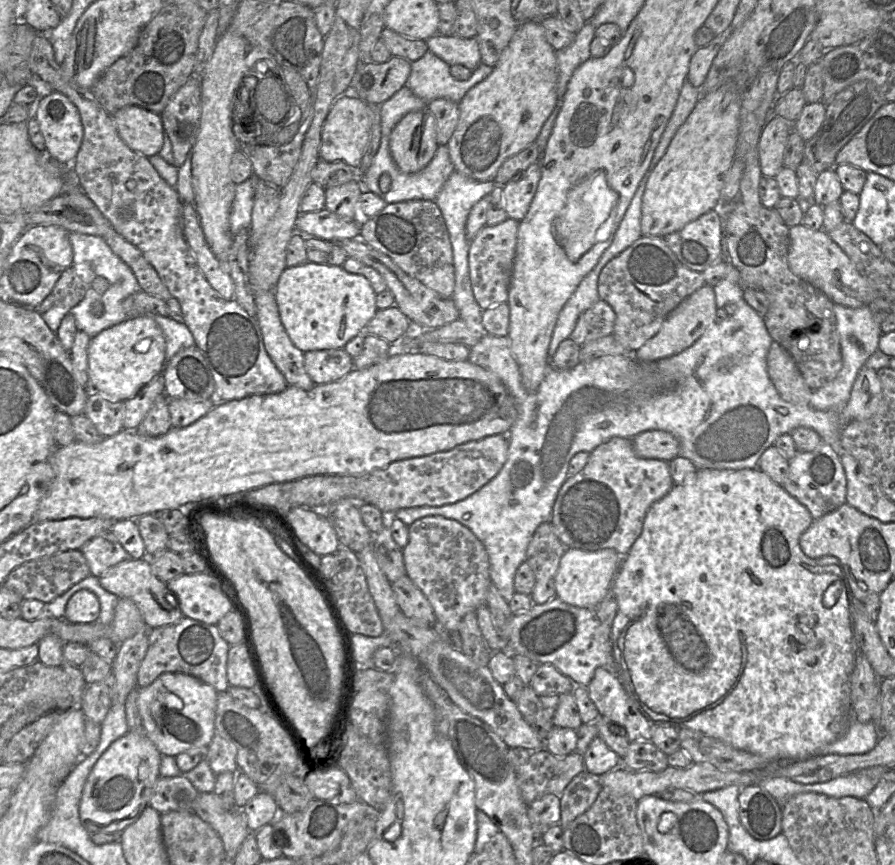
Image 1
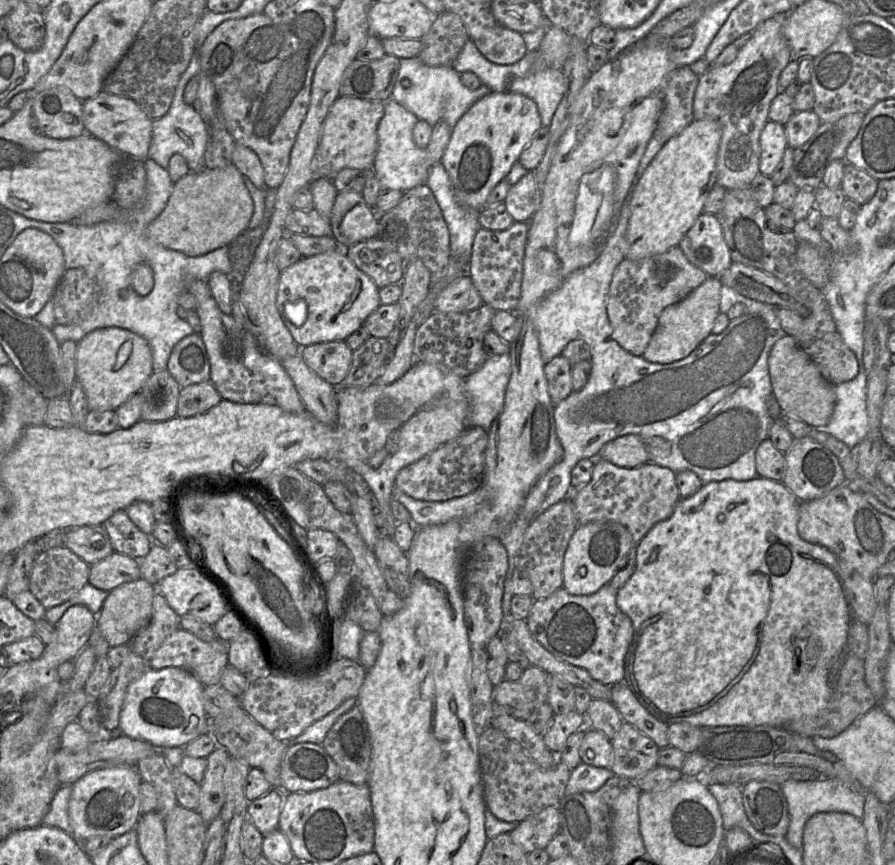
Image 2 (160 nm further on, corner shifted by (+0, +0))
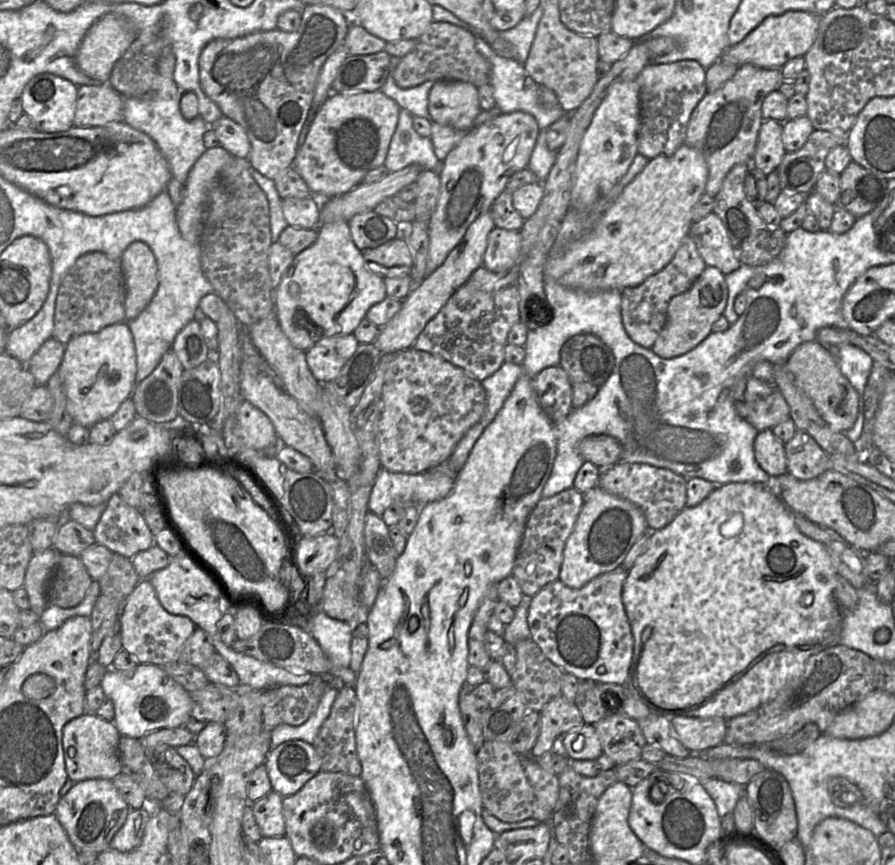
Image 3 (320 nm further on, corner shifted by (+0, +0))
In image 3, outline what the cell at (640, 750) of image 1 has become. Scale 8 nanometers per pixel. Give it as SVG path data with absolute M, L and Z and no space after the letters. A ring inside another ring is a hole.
M609 714L594 724L602 745L602 751L617 765L641 758L642 749L647 744L638 722L627 716Z

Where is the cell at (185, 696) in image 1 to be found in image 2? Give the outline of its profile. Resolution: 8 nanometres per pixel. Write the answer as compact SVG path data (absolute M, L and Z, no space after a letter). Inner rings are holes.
M166 667L147 670L126 692L118 730L124 736L150 743L157 749L184 748L190 741L208 733L208 715L204 708L205 686L188 671Z

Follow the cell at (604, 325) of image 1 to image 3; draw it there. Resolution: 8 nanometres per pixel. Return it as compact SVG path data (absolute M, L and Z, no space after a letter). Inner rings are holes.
M576 334L560 350L560 363L574 383L589 382L598 388L611 375L615 359L611 349L596 335Z

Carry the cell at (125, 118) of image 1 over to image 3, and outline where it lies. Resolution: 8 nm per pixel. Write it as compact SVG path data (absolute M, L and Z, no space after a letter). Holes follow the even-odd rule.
M109 84L78 86L74 126L100 127L123 121L123 97Z

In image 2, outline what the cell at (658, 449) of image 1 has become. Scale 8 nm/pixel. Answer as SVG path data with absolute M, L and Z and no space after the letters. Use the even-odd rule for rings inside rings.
M627 434L607 442L597 455L617 466L634 468L649 462L642 438Z

